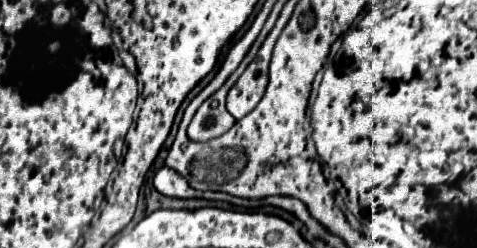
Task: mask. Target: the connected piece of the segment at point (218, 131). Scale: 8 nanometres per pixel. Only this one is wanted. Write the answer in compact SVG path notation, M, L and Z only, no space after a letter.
M236 70L228 80L226 86L218 90L218 94L212 94L196 112L188 126L188 136L194 142L208 142L212 138L218 138L234 126L234 116L226 110L226 94L234 86L234 82L240 78L240 70Z

